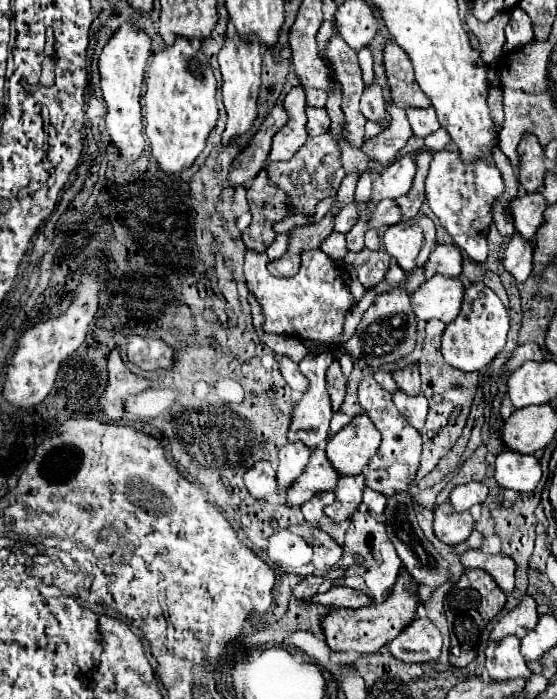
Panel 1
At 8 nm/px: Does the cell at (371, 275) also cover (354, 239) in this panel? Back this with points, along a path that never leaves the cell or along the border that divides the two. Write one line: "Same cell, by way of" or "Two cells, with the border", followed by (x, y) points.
Two cells, with the border (348, 252), (358, 253), (365, 248)

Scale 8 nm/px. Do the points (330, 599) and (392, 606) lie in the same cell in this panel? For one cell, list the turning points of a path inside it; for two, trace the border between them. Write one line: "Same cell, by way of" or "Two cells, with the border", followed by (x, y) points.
Two cells, with the border (330, 609), (358, 609), (363, 608), (367, 605), (376, 605), (378, 602)

